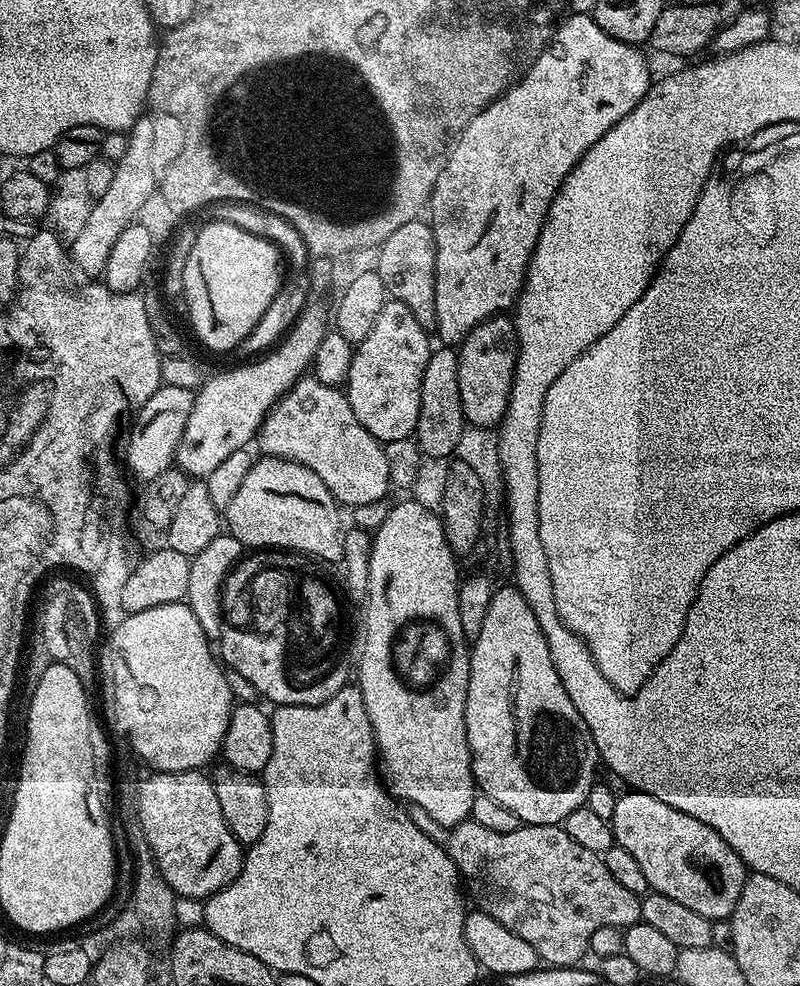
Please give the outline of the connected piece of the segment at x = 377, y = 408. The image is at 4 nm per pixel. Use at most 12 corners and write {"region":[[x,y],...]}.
{"region":[[390,298],[346,395],[389,444],[415,433],[429,331]]}

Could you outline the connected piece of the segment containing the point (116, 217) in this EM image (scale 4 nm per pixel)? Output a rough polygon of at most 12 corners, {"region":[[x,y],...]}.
{"region":[[156,121],[127,133],[106,194],[71,237],[72,262],[103,273],[122,230],[158,192]]}

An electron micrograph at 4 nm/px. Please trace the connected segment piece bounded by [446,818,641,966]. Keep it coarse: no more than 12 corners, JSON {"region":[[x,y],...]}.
{"region":[[562,826],[447,829],[471,903],[545,965],[641,923]]}

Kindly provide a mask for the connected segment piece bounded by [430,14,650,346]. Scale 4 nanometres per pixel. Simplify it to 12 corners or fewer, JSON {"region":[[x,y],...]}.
{"region":[[572,14],[434,186],[436,327],[507,313],[570,170],[650,87]]}

